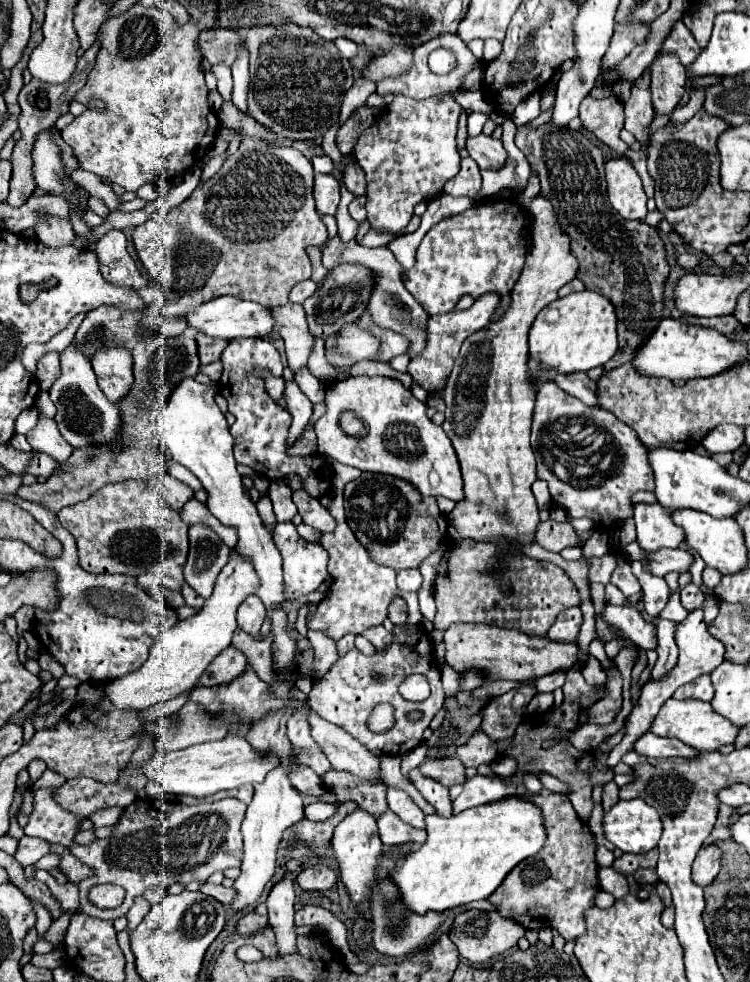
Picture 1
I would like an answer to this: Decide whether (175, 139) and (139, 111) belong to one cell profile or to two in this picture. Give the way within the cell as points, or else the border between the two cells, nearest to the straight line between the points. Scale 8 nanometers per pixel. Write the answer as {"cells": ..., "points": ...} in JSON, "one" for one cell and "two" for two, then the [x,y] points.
{"cells":"one","points":[[169,143],[146,131]]}

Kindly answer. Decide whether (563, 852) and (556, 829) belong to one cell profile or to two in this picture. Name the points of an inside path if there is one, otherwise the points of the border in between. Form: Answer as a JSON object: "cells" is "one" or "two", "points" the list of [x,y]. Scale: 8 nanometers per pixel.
{"cells":"one","points":[[556,841]]}

